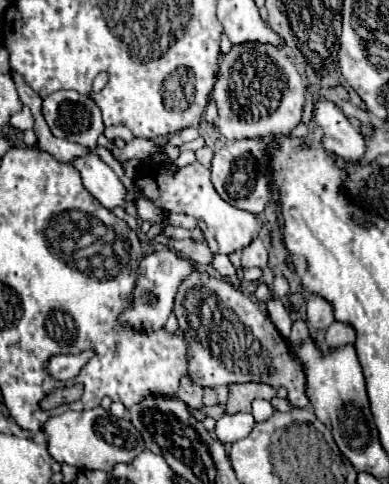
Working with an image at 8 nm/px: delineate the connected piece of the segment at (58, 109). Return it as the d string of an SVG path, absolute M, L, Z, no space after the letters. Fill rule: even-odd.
M57 90L43 100L43 116L57 138L77 142L89 150L97 148L103 122L101 110L91 98L75 90Z

